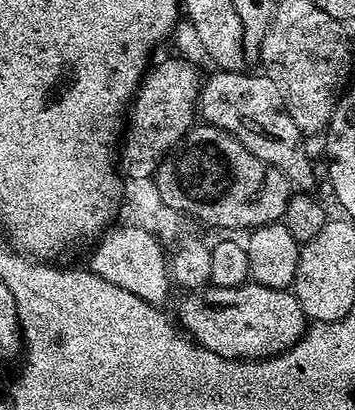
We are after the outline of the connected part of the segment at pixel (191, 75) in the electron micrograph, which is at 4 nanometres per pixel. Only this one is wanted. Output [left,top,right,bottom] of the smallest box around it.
[118,60,202,179]

